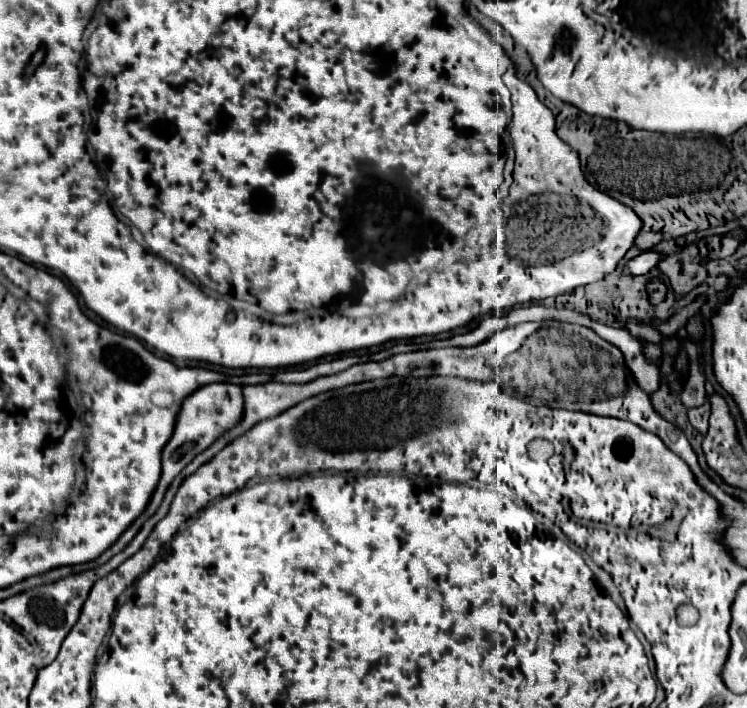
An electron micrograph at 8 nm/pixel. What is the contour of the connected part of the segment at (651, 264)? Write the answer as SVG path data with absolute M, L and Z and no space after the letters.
M647 250L647 252L641 252L637 258L633 258L627 268L631 274L647 274L651 268L655 268L659 264L659 260L663 258L661 252L657 250Z

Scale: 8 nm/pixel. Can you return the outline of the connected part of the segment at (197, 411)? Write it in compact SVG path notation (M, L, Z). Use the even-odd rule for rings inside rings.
M221 382L221 384L207 384L203 388L199 388L195 394L191 394L185 402L183 402L183 410L179 414L179 420L177 420L177 426L175 426L175 434L173 438L167 442L165 450L163 450L163 474L161 474L161 482L147 506L147 510L129 526L131 532L133 528L141 528L143 522L153 516L157 512L157 508L161 506L163 502L163 496L165 496L165 490L169 488L169 484L173 482L173 478L199 454L203 452L205 448L209 448L225 430L237 426L243 418L243 404L245 404L245 398L243 398L243 386L239 384L227 384L227 382Z

